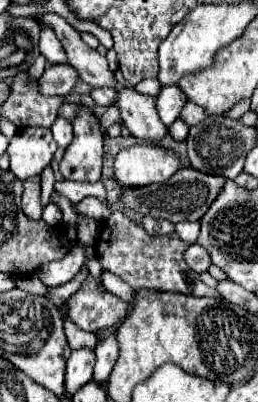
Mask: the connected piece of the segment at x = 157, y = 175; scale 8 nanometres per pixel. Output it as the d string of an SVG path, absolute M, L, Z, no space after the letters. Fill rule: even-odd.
M147 143L127 147L113 157L113 179L121 187L163 183L177 169L181 169L181 161L173 151Z

